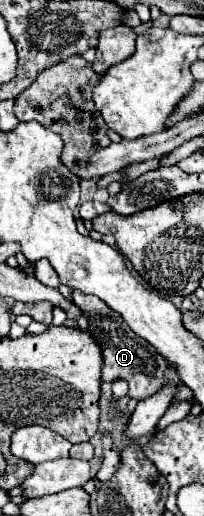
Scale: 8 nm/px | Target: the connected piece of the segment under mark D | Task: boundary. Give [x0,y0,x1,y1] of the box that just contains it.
[72,290,166,400]

